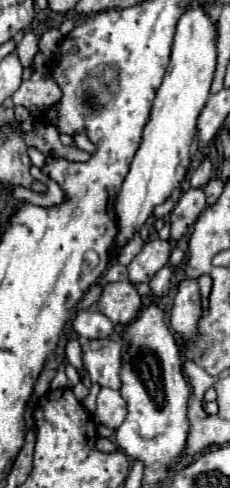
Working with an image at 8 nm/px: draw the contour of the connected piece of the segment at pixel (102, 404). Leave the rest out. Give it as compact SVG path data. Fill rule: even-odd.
M100 388L96 402L98 402L96 412L94 412L96 422L116 430L126 418L126 402L120 396L120 392L112 388Z

